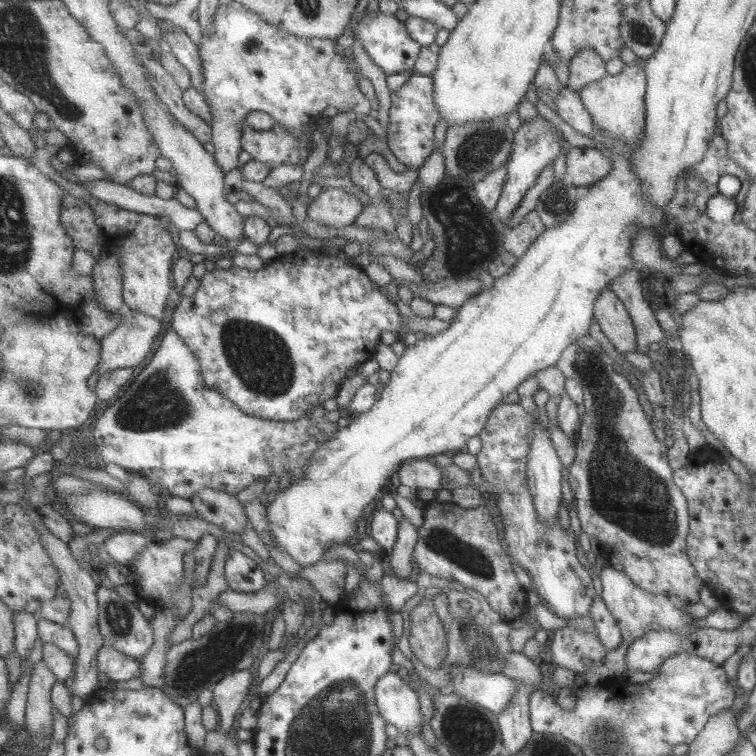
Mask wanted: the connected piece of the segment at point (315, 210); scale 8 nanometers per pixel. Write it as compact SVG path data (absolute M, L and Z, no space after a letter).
M329 188L313 199L307 213L312 220L330 228L346 228L355 224L365 208L357 196L343 188Z

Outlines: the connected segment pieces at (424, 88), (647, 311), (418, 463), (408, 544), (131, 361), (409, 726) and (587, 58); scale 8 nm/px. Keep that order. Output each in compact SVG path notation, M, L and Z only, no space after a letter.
M414 72L393 95L391 124L386 138L396 156L396 163L409 169L421 169L435 151L435 126L441 120L437 107L435 79L429 75Z
M639 268L623 270L617 278L609 280L609 290L624 305L628 316L635 327L635 348L647 354L648 351L655 351L656 346L664 342L664 334L650 304L643 299L641 292Z
M411 459L402 464L398 471L400 484L409 488L423 488L423 490L439 490L444 472L439 464L435 465L427 459Z
M403 519L399 526L399 536L392 548L389 564L393 574L399 579L409 581L413 572L414 552L419 540L419 528L413 526L407 519Z
M127 309L121 324L102 341L97 374L139 366L163 332L163 322L149 314Z
M395 669L377 682L376 696L380 714L388 724L393 724L406 736L420 732L423 726L423 712L419 694Z
M585 47L577 56L567 62L568 78L565 87L571 91L581 90L585 84L607 79L605 61L593 51L593 47Z

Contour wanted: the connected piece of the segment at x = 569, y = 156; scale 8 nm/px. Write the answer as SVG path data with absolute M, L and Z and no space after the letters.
M586 146L571 147L565 153L565 174L571 178L571 185L583 190L591 185L595 185L597 181L601 181L610 170L609 158L603 152L596 148Z

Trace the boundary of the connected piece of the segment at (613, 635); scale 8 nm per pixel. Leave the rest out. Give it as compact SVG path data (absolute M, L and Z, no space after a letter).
M599 594L592 602L592 608L589 609L588 614L593 619L594 632L597 634L596 638L602 644L605 654L615 651L619 647L619 643L622 642L622 637Z

